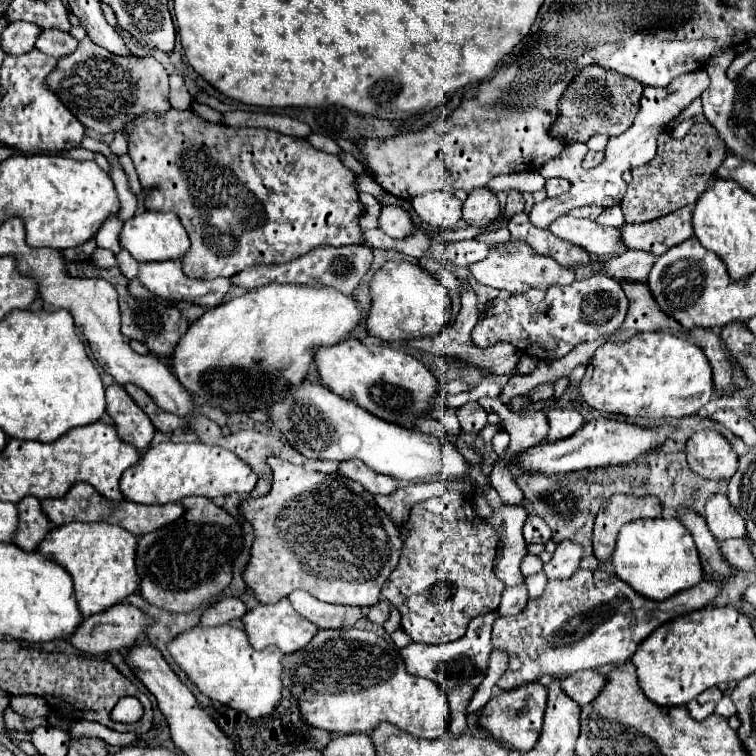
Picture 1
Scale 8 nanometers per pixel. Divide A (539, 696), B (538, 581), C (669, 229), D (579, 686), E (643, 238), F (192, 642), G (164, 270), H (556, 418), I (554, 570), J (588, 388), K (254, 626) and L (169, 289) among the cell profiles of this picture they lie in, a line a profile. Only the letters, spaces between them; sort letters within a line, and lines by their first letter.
A
B
C E
D
F
G L
H
I
J
K

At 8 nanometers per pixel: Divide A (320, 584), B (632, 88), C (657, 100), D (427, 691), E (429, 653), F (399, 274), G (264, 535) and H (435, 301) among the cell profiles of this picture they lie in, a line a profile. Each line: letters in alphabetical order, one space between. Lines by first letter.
A G
B
C
D
E
F H

